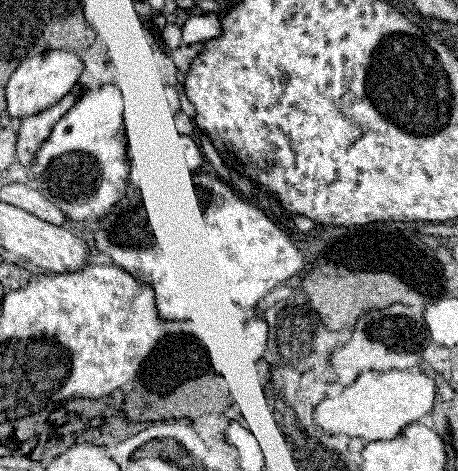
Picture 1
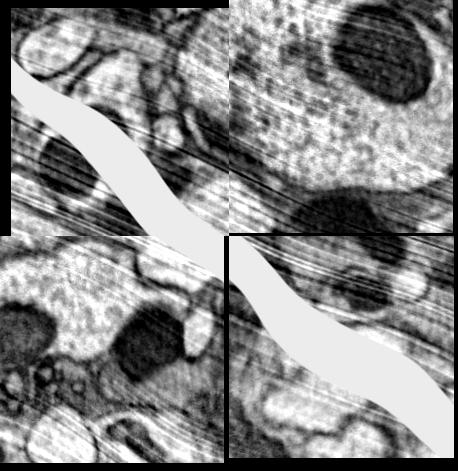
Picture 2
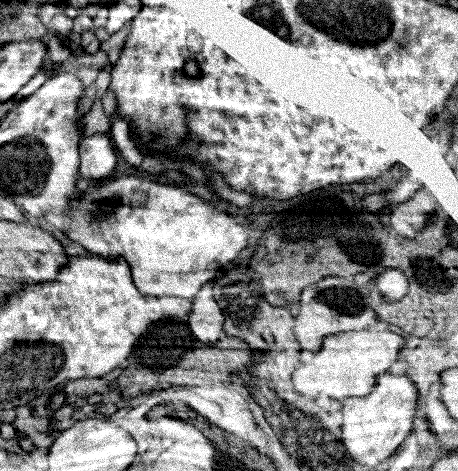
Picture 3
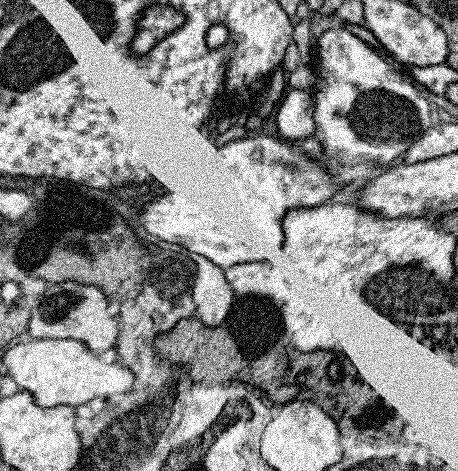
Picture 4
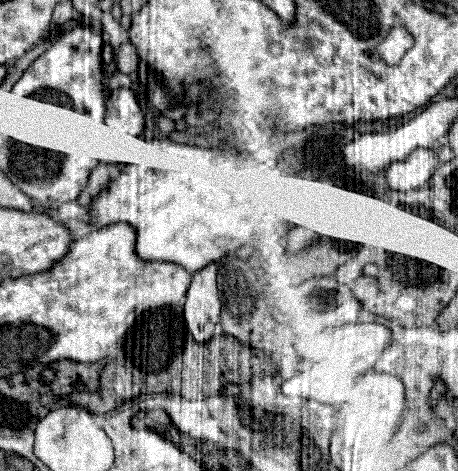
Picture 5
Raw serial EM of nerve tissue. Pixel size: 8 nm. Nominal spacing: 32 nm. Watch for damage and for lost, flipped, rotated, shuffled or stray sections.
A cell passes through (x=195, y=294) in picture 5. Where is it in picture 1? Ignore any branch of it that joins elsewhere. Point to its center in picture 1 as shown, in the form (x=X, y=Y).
(x=252, y=340)

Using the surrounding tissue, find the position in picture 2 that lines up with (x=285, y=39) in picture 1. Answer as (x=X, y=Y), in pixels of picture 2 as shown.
(x=251, y=0)

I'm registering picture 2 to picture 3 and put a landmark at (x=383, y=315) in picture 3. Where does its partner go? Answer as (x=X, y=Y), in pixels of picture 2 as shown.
(x=401, y=311)

